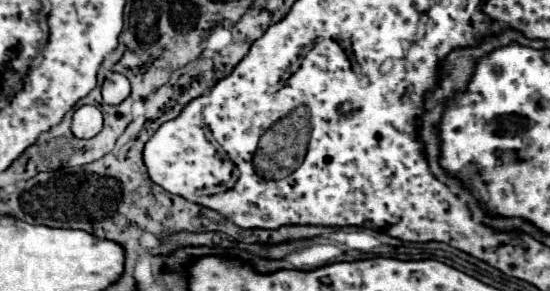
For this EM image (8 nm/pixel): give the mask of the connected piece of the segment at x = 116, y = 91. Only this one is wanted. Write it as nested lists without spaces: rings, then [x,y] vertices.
[[[108,73],[102,83],[102,97],[108,105],[118,105],[130,95],[130,81],[122,73]]]

